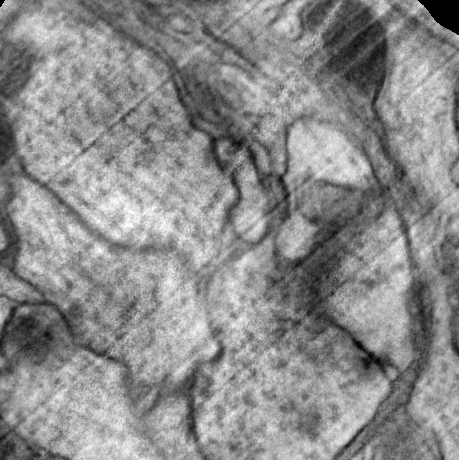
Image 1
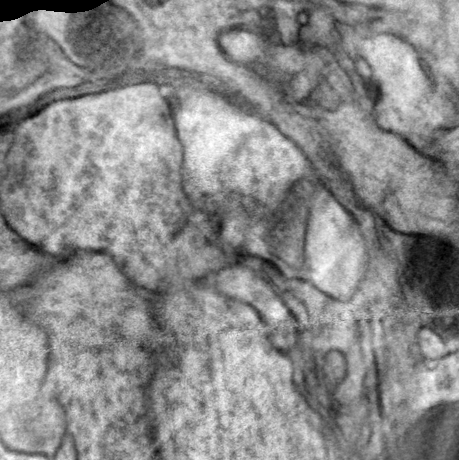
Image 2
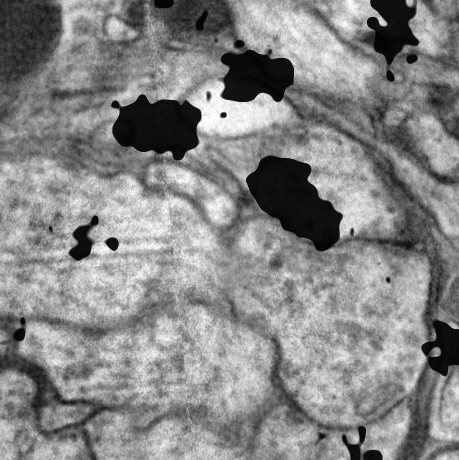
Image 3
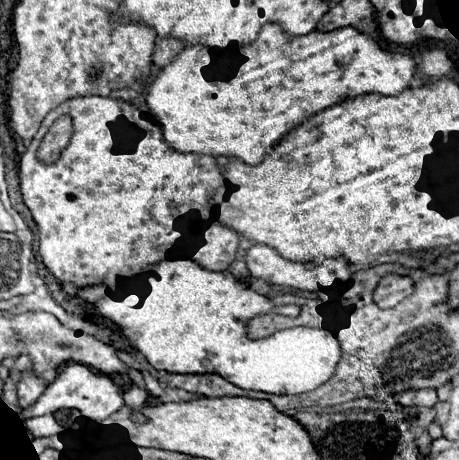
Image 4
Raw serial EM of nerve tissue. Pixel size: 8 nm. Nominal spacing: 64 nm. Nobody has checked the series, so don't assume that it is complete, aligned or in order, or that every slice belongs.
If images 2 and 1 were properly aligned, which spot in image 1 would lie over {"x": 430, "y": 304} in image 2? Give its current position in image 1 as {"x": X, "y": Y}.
{"x": 325, "y": 40}

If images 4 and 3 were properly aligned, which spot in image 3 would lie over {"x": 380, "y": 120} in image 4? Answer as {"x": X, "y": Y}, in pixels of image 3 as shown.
{"x": 65, "y": 303}

